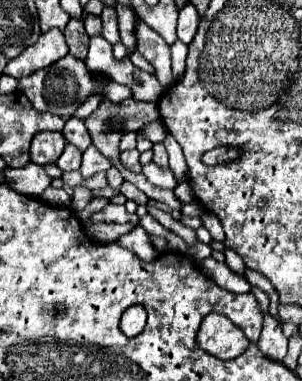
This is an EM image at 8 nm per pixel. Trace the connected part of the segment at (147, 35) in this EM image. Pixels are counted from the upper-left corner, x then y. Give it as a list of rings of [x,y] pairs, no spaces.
[[[141,19],[136,22],[135,34],[137,39],[136,50],[155,67],[157,81],[163,87],[169,87],[173,83],[169,45]]]

